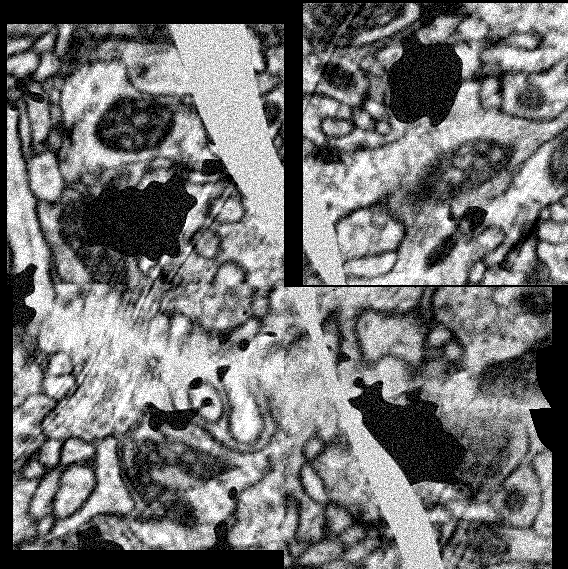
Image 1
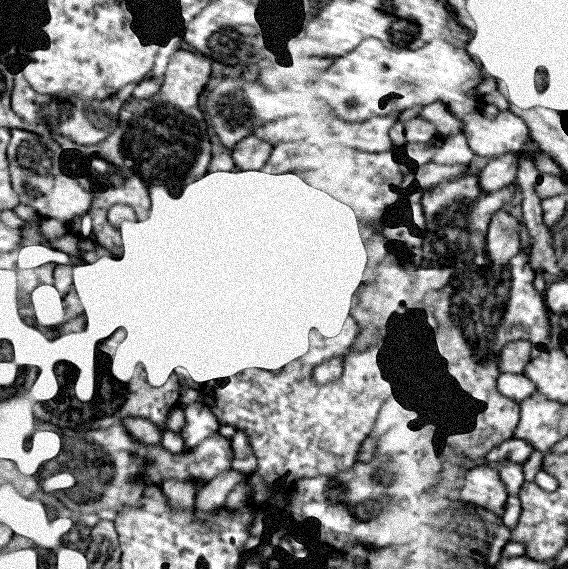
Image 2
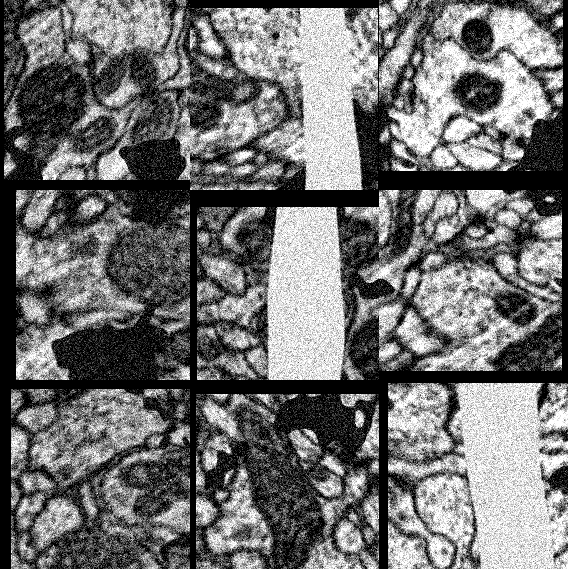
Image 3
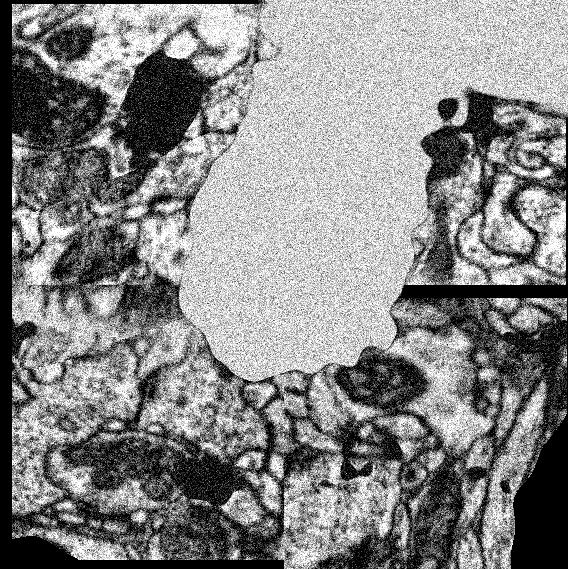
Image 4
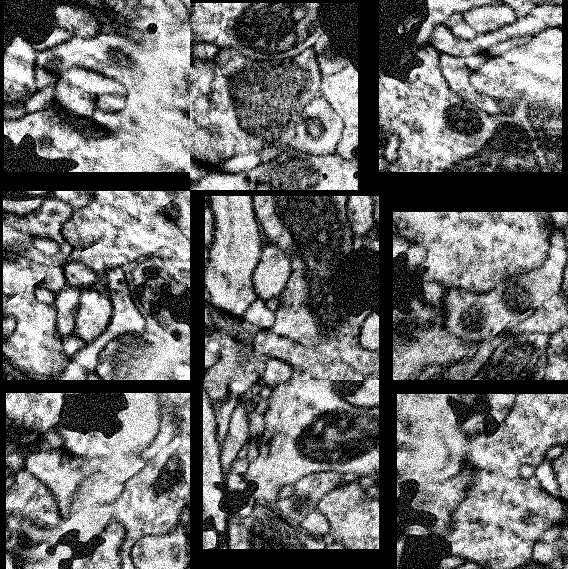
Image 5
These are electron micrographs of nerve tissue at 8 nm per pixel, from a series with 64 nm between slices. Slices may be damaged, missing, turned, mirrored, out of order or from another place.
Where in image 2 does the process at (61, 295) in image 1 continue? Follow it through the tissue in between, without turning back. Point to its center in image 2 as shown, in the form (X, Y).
(503, 233)

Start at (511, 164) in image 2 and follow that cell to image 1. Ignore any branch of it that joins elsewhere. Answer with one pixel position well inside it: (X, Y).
(45, 180)

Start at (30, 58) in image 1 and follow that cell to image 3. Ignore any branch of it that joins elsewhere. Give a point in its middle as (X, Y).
(383, 15)

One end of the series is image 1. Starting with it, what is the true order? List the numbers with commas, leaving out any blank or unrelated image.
1, 5, 4, 3, 2

